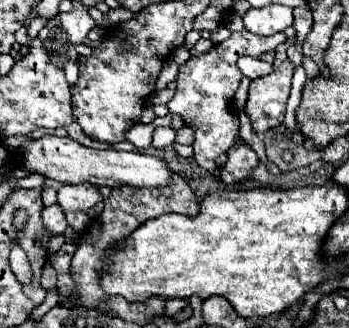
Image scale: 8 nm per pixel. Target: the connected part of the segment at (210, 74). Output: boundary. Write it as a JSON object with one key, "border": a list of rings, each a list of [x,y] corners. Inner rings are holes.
{"border":[[[248,30],[232,32],[232,36],[220,44],[214,44],[210,52],[192,56],[184,66],[180,66],[180,72],[176,76],[176,92],[174,98],[166,104],[172,114],[182,116],[184,124],[194,128],[194,160],[200,168],[214,172],[216,170],[216,158],[222,152],[228,152],[238,136],[238,122],[230,114],[228,106],[234,98],[234,92],[240,82],[240,68],[236,66],[238,54],[264,54],[270,50],[276,50],[280,44],[284,44],[288,36],[284,32],[276,32],[272,36],[256,36]]]}

